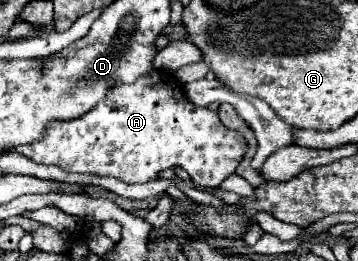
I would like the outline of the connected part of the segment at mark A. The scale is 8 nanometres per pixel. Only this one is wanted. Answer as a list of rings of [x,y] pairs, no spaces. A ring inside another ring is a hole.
[[[154,72],[152,76],[148,76],[148,80],[112,88],[112,92],[108,92],[108,96],[100,104],[96,104],[96,108],[80,116],[80,120],[70,120],[68,124],[52,124],[48,138],[22,146],[16,152],[40,164],[54,164],[66,172],[112,176],[126,184],[154,182],[160,178],[162,170],[182,166],[196,184],[216,188],[224,178],[236,172],[236,166],[246,152],[246,140],[236,130],[226,128],[220,122],[216,110],[192,104],[184,96],[180,84],[168,84],[168,76]]]

